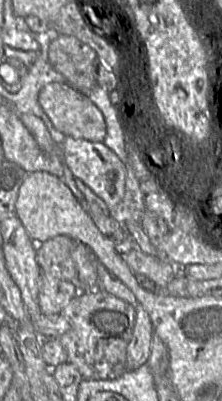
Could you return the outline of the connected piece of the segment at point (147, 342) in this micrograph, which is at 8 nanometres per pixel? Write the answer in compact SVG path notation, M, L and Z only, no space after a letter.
M137 306L136 311L133 334L126 350L127 372L138 368L150 358L154 336L152 322L148 313L141 306Z

